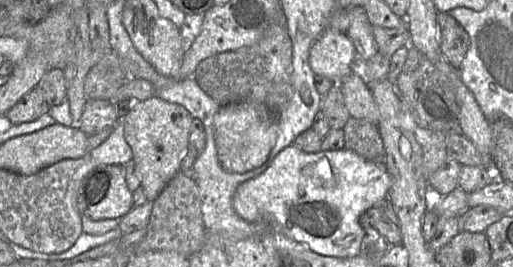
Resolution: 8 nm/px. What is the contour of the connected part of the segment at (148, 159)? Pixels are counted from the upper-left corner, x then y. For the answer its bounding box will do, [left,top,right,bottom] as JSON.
[124,96,193,201]

